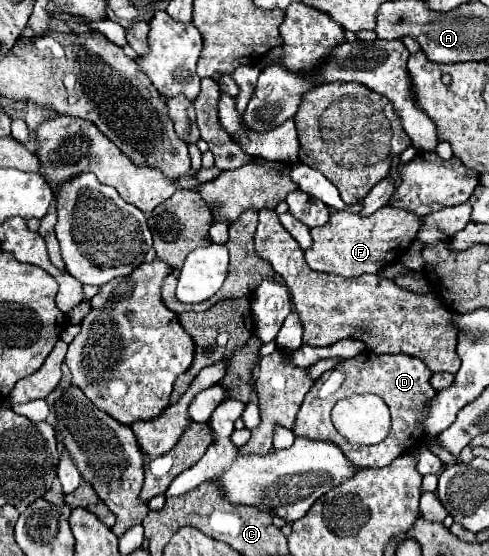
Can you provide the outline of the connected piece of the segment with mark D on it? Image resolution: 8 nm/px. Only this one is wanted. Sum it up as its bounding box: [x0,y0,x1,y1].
[295,352,435,468]

